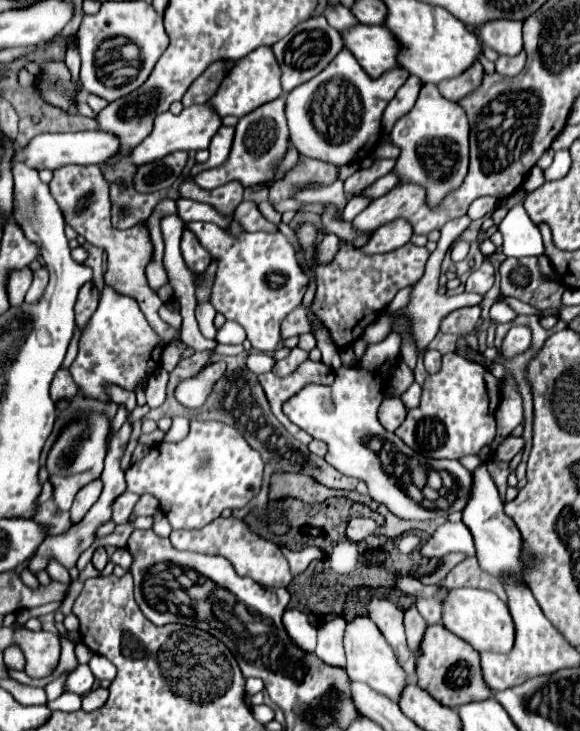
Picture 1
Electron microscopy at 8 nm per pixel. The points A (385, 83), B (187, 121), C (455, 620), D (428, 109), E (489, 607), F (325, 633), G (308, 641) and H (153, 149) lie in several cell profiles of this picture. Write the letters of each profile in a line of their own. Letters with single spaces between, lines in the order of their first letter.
A
B H
C E
D
F
G

